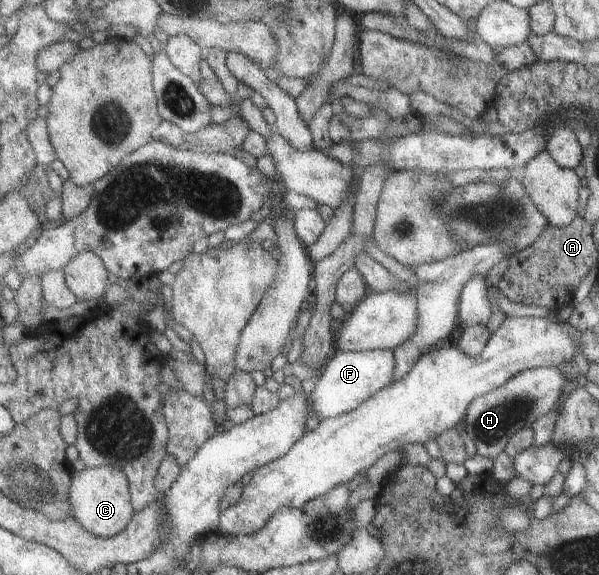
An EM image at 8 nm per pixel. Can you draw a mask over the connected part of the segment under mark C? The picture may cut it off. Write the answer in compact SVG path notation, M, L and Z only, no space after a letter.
M113 465L86 466L84 470L74 473L70 484L70 500L74 512L73 518L95 536L115 536L123 531L136 516L128 476L119 467Z

